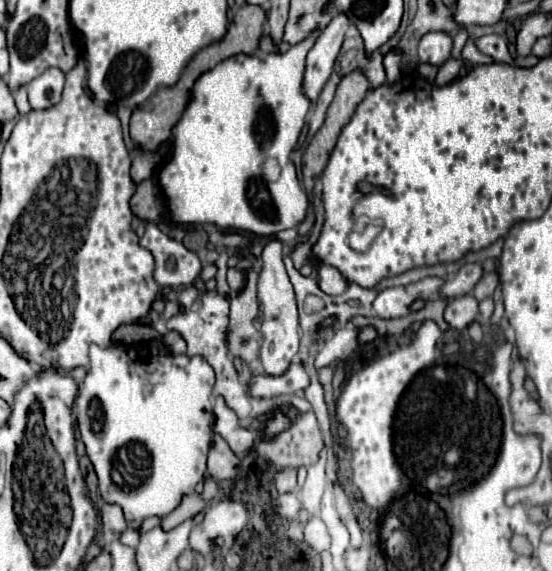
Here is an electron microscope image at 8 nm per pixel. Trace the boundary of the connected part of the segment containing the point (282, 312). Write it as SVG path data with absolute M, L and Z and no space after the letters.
M269 240L261 252L263 268L259 274L259 302L261 302L261 364L267 376L281 376L287 372L293 356L299 348L299 322L297 322L297 304L293 296L293 286L283 266L281 242Z

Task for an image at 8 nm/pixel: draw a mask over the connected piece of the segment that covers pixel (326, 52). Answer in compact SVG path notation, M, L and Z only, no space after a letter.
M337 14L331 24L319 34L315 40L313 48L307 54L307 66L305 66L305 76L303 76L303 94L311 100L311 106L315 106L319 92L323 90L325 82L329 80L333 72L335 58L341 50L343 36L349 28L349 20L345 16Z

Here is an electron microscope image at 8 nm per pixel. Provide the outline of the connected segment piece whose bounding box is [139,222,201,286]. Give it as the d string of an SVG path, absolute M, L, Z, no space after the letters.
M147 222L139 244L155 258L155 280L159 286L189 286L201 272L197 254L169 238L153 222Z

